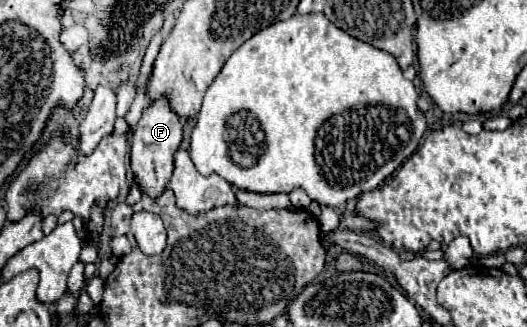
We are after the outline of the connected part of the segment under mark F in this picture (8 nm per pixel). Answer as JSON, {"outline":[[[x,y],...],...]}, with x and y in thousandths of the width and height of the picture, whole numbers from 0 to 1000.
{"outline":[[[313,300],[294,306],[271,336],[271,355],[260,379],[256,410],[264,416],[260,434],[249,434],[249,520],[252,520],[256,557],[271,593],[287,606],[302,606],[324,550],[328,471],[336,465],[347,428],[343,361],[321,330],[321,312]]]}

